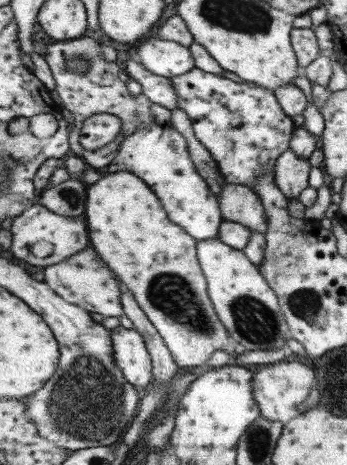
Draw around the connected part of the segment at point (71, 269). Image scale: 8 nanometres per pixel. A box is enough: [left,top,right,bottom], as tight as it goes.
[45,249,124,318]

